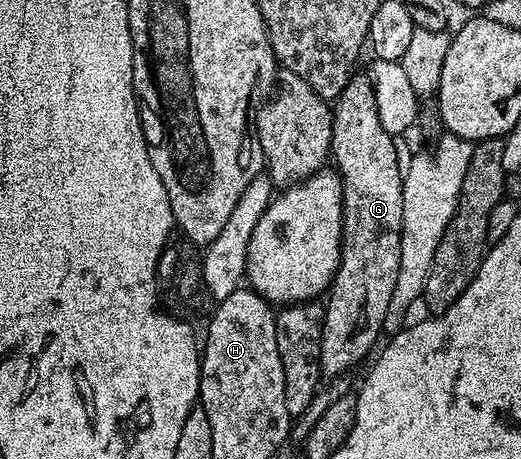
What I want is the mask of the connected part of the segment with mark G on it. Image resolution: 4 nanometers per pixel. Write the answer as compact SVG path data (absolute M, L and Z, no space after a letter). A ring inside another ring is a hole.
M353 75L348 81L346 90L334 102L332 108L332 150L331 155L334 157L335 171L340 177L340 183L344 186L344 240L340 244L340 265L336 271L336 277L332 279L332 286L326 293L326 303L324 304L324 325L318 330L318 369L321 377L340 378L351 370L355 364L363 362L368 351L372 347L377 347L376 339L382 336L384 332L384 319L390 310L390 298L394 298L394 286L398 286L398 266L402 258L402 186L404 185L404 173L402 171L402 160L400 164L400 152L396 149L397 141L378 122L378 102L374 98L372 81L367 75Z

